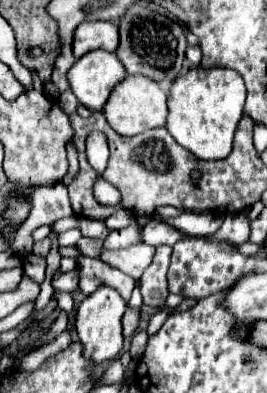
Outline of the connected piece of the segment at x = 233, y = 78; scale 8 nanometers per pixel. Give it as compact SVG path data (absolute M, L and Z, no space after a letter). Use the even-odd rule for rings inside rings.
M191 67L175 79L167 105L167 129L181 147L199 159L225 159L233 149L233 135L243 115L245 83L239 73L231 69Z

